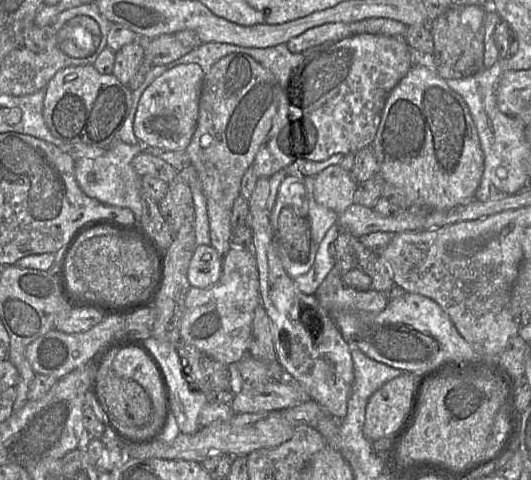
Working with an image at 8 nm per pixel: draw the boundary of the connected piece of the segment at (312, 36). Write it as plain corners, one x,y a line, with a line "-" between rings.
335,22
316,26
290,39
285,45
292,53
303,53
315,46
365,33
351,31
350,25
351,22

